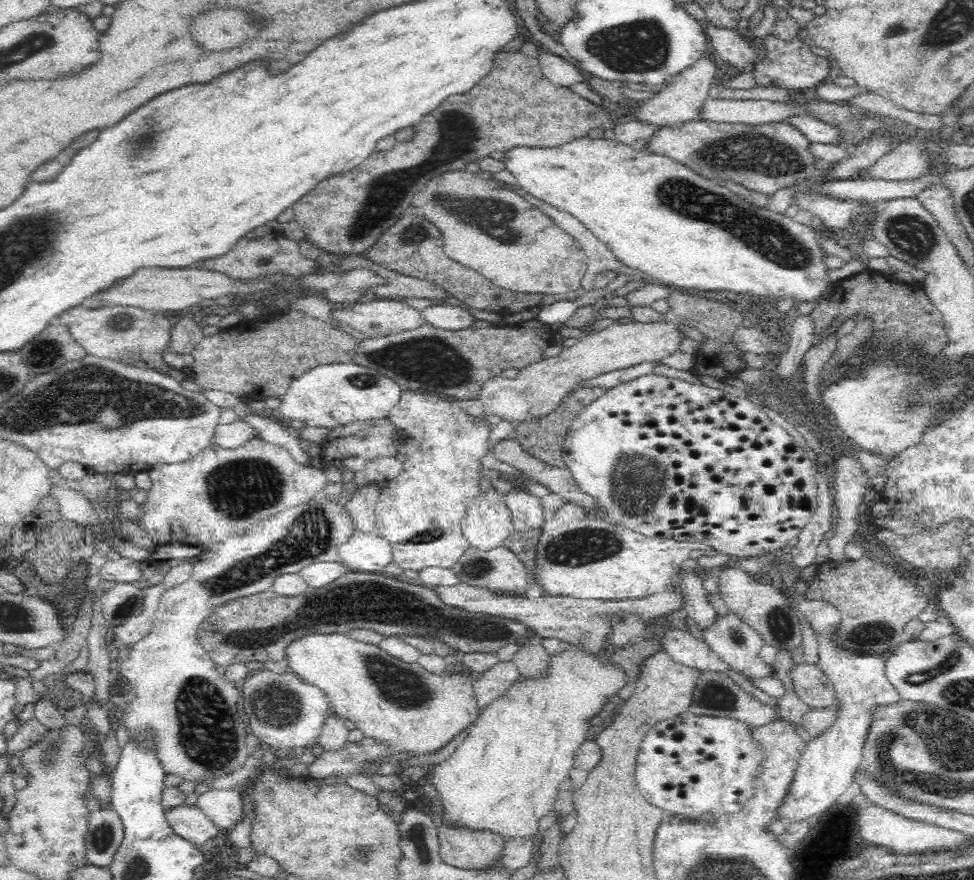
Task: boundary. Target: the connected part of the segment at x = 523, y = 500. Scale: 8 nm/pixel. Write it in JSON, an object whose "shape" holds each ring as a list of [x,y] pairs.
{"shape":[[[512,488],[506,494],[512,522],[521,530],[540,529],[548,517],[541,506],[541,499],[522,490]]]}

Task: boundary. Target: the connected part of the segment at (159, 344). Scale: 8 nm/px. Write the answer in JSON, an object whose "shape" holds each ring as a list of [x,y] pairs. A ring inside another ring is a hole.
{"shape":[[[80,305],[60,314],[60,322],[68,325],[88,355],[107,358],[138,369],[162,370],[167,367],[164,352],[169,349],[173,320],[158,316],[159,312],[131,306],[109,305],[88,308]]]}

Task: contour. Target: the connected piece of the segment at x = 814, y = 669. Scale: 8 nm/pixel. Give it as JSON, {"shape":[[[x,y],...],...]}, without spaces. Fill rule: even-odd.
{"shape":[[[795,664],[790,678],[797,697],[811,709],[829,708],[833,704],[833,688],[818,665]]]}

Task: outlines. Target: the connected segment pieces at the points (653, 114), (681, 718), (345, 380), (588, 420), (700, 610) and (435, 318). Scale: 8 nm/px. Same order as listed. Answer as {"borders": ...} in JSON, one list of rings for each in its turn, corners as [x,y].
{"borders":[[[[704,51],[703,55],[693,65],[679,72],[678,80],[667,85],[664,90],[655,94],[650,100],[644,101],[634,112],[637,120],[644,124],[655,124],[662,128],[664,125],[696,121],[695,114],[701,104],[709,97],[708,92],[716,79],[716,64],[712,62],[711,54]]],[[[689,710],[661,720],[641,742],[635,762],[635,781],[639,791],[654,807],[670,810],[674,816],[710,820],[722,813],[738,812],[753,791],[757,766],[761,761],[757,744],[749,738],[750,728],[732,718],[698,716]]],[[[353,361],[321,365],[292,380],[274,417],[284,423],[298,420],[306,427],[334,430],[336,426],[388,418],[391,409],[399,404],[403,390],[392,378],[353,364]]],[[[653,373],[610,388],[604,396],[588,404],[588,407],[572,420],[570,431],[561,450],[561,457],[567,469],[572,473],[572,477],[576,479],[578,487],[598,500],[610,522],[624,525],[630,530],[653,539],[701,542],[732,559],[764,557],[777,549],[784,549],[792,538],[799,535],[802,527],[809,522],[817,510],[819,475],[812,468],[808,452],[798,442],[794,442],[794,438],[782,426],[772,422],[766,413],[764,414],[746,398],[723,392],[719,388],[690,384],[688,381]]],[[[700,570],[686,572],[678,587],[684,593],[684,610],[688,617],[696,622],[701,632],[718,624],[716,609],[705,601],[706,590],[702,585]]],[[[431,305],[421,310],[425,324],[438,330],[462,330],[471,328],[476,319],[466,309],[450,305]]]]}

